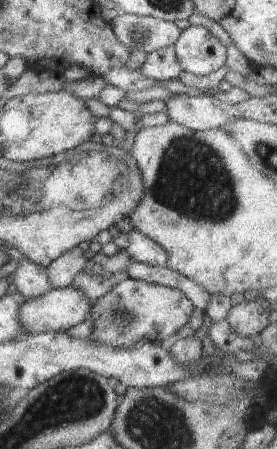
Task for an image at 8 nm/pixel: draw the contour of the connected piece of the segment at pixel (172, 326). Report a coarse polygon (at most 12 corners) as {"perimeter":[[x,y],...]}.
{"perimeter":[[128,278],[93,300],[90,336],[161,344],[196,307],[181,290]]}

